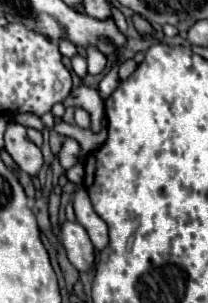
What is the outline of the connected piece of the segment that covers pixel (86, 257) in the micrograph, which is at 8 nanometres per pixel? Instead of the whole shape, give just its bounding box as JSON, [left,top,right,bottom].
[60,222,94,272]

